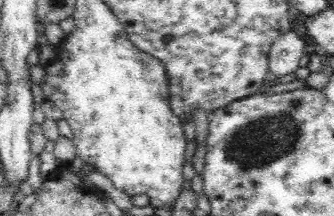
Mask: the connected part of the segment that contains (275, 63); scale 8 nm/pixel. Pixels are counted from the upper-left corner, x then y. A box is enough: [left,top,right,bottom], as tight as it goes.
[268,30,307,80]

